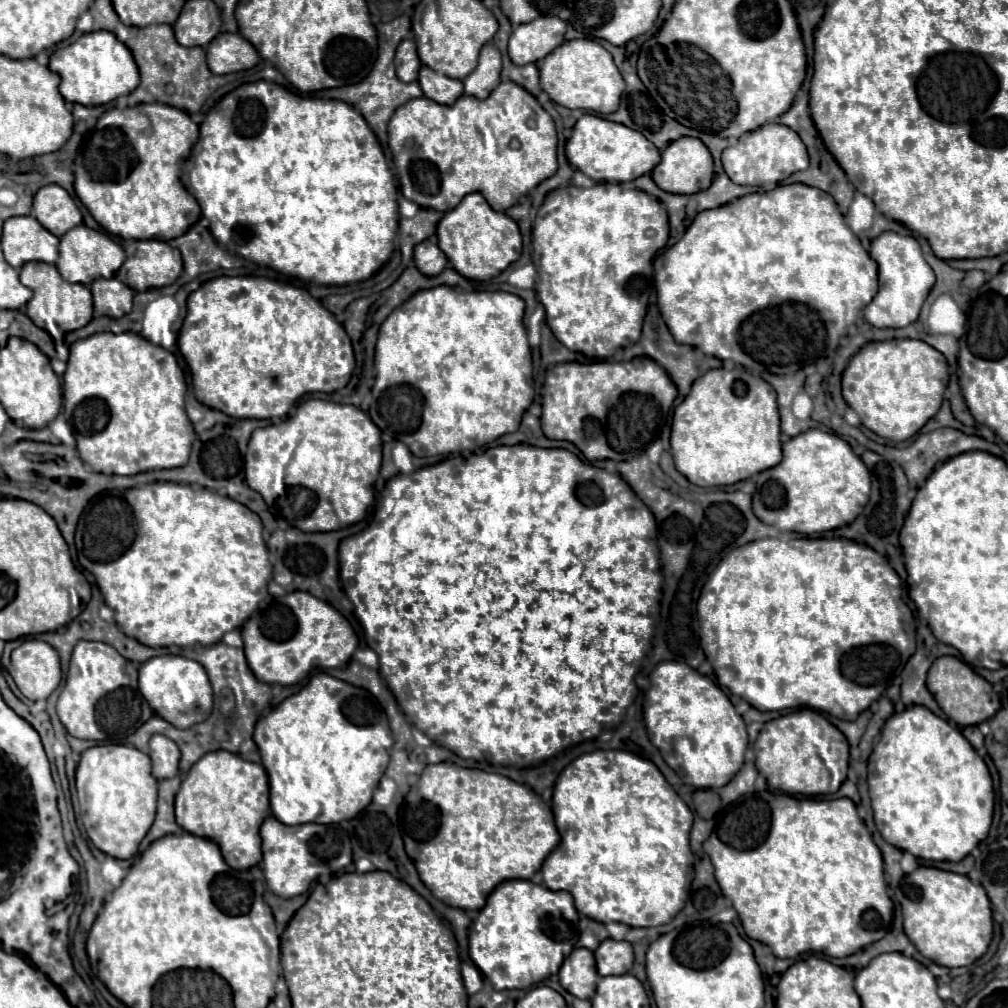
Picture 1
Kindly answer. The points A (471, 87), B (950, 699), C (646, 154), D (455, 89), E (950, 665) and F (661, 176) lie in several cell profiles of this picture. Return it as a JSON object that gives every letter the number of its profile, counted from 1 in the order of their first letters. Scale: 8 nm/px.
{"A":1,"B":2,"C":3,"D":4,"E":2,"F":5}

